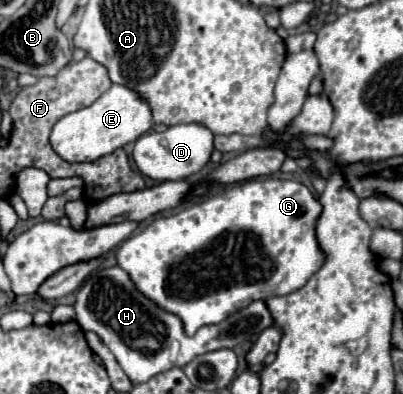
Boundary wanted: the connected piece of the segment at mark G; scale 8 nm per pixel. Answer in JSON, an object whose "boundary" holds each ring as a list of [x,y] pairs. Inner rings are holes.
{"boundary":[[[251,179],[215,195],[207,201],[191,203],[179,213],[159,217],[141,233],[131,235],[117,249],[117,267],[125,269],[145,297],[167,313],[183,321],[187,335],[205,325],[217,325],[225,317],[249,305],[253,299],[269,299],[301,289],[325,261],[325,253],[315,237],[315,221],[321,215],[319,199],[297,181]]]}

